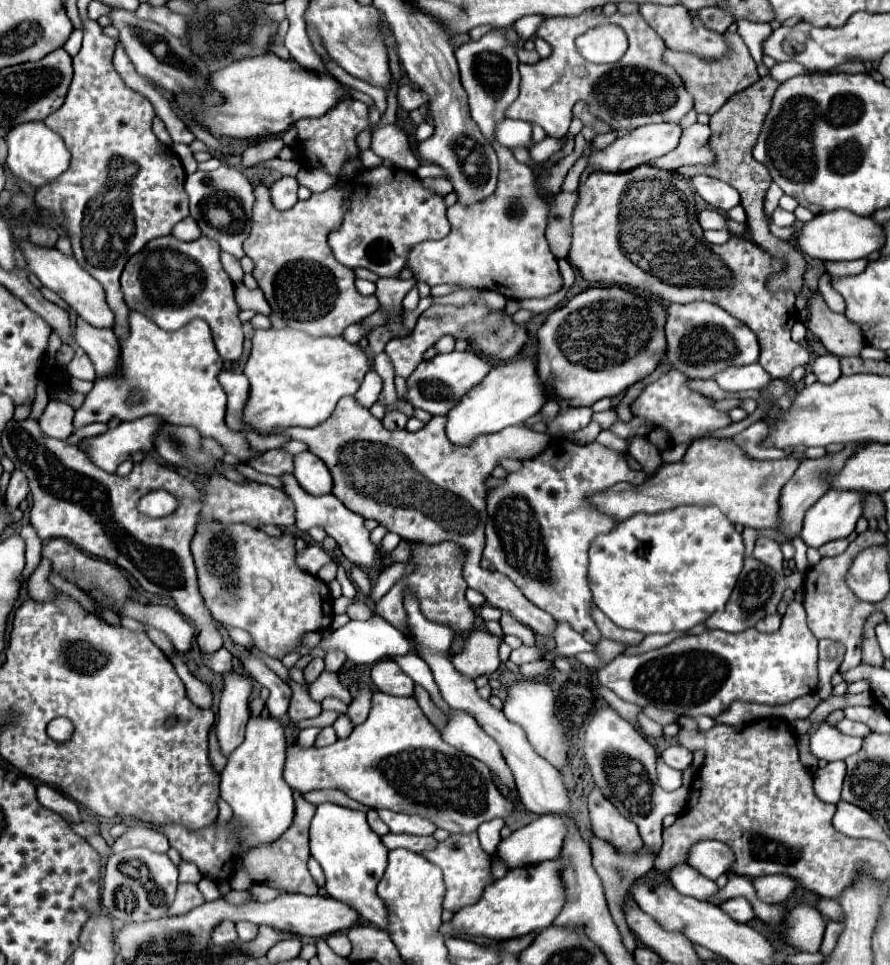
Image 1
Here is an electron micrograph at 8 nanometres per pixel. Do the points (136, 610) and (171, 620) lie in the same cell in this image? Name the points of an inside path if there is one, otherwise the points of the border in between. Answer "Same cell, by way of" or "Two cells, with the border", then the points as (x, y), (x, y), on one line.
Same cell, by way of (154, 620)

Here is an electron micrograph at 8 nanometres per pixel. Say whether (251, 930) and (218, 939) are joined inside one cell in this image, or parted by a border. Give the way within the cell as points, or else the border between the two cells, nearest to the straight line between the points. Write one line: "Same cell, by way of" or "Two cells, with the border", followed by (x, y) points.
Two cells, with the border (236, 924), (236, 930), (239, 936), (239, 941)

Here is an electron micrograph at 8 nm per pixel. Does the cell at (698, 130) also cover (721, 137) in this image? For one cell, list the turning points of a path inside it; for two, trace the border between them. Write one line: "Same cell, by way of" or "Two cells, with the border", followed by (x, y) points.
Two cells, with the border (672, 170), (682, 166), (702, 164), (709, 166), (714, 164), (716, 155), (710, 144), (712, 131), (709, 125)

